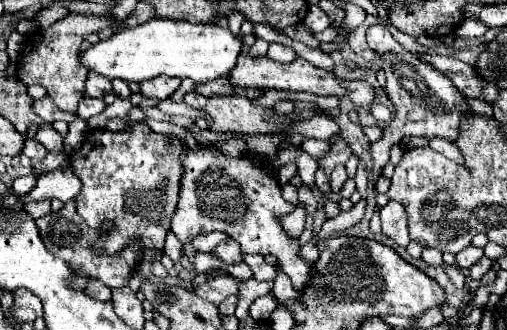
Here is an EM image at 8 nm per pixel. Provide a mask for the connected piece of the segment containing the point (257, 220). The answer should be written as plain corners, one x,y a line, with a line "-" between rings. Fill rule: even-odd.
198,145
184,149
180,161
184,161
184,177
180,179
178,205
172,215
172,231
176,237
182,243
188,243
200,233
228,233
240,243
244,253
276,255
284,273
292,279
294,289
300,291
310,279
312,263
298,257
298,241
288,239
278,223
278,217
292,213
296,205
284,201
280,183
276,181
276,171
266,169
270,159
260,159
256,155
232,157
214,145

